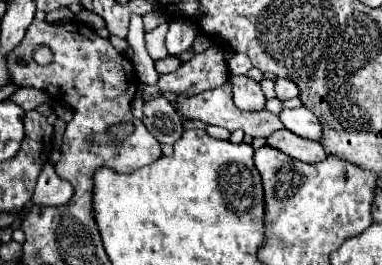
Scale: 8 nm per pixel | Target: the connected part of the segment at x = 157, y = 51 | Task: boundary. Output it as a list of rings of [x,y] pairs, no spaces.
[[[159,25],[157,29],[145,35],[145,49],[153,61],[159,61],[165,57],[165,33],[167,33],[167,25]]]

